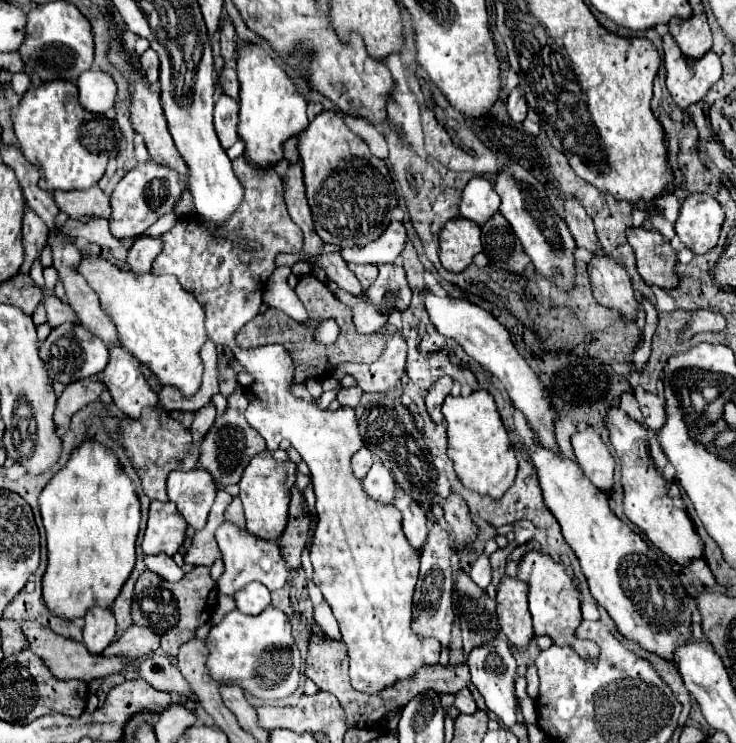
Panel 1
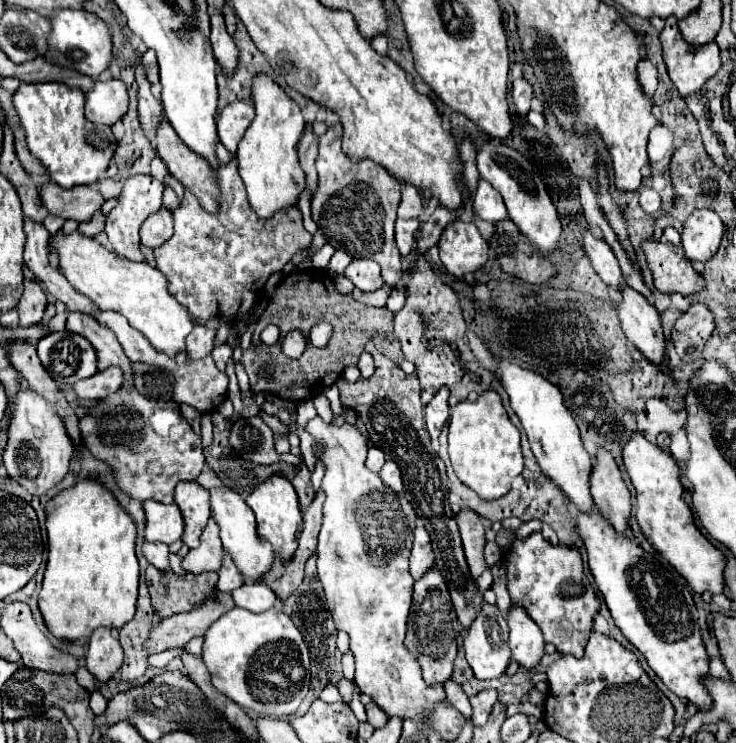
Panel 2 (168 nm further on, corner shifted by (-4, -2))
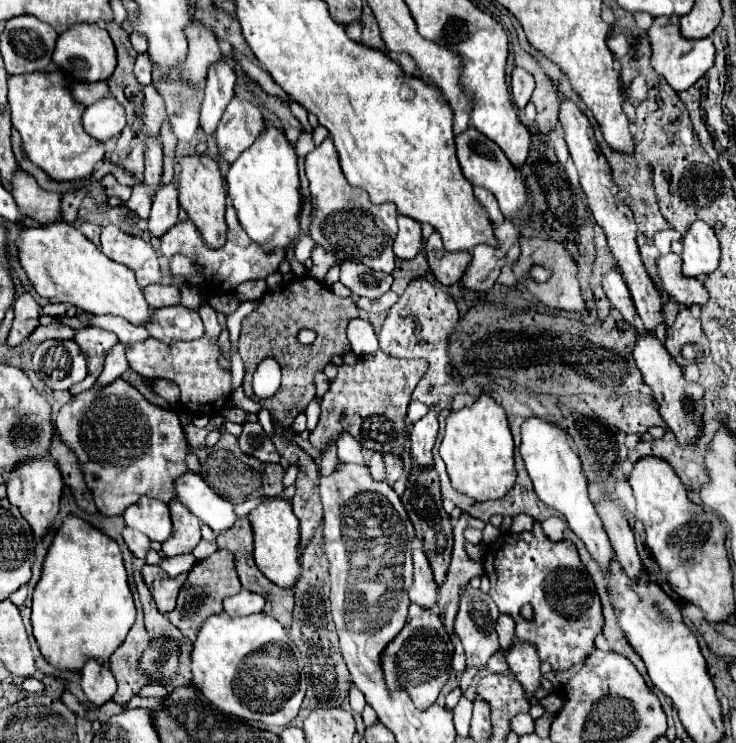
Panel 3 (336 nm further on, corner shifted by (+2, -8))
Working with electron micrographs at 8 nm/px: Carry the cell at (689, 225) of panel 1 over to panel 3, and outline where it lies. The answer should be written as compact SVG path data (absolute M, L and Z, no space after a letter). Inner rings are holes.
M694 221L682 237L682 273L688 277L702 277L716 269L720 263L720 245L714 229L704 221Z

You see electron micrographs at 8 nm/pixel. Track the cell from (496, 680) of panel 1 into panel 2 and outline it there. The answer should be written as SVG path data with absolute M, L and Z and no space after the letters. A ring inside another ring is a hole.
M482 603L482 611L476 615L474 623L468 627L466 639L464 639L464 651L466 659L474 671L474 677L486 681L486 679L498 679L504 675L508 663L510 663L510 649L508 649L508 623L500 609L490 603Z

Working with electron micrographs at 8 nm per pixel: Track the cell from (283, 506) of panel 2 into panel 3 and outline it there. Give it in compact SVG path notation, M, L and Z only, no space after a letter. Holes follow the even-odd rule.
M264 497L260 505L248 513L254 531L254 561L258 569L276 585L292 587L300 577L298 561L298 519L292 513L290 501L278 497Z

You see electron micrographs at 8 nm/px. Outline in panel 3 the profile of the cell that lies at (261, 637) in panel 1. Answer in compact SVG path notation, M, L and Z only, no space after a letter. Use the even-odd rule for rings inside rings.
M246 589L226 597L226 613L208 617L198 631L192 651L192 675L200 693L220 711L244 721L286 727L298 715L306 681L304 673L300 673L296 643L272 615L260 613L264 611L264 603L262 595Z

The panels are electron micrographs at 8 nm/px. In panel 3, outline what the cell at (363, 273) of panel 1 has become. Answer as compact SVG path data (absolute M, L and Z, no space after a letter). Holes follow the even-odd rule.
M342 261L340 263L340 283L358 297L378 299L382 293L386 293L390 289L392 275L372 271L360 263Z

